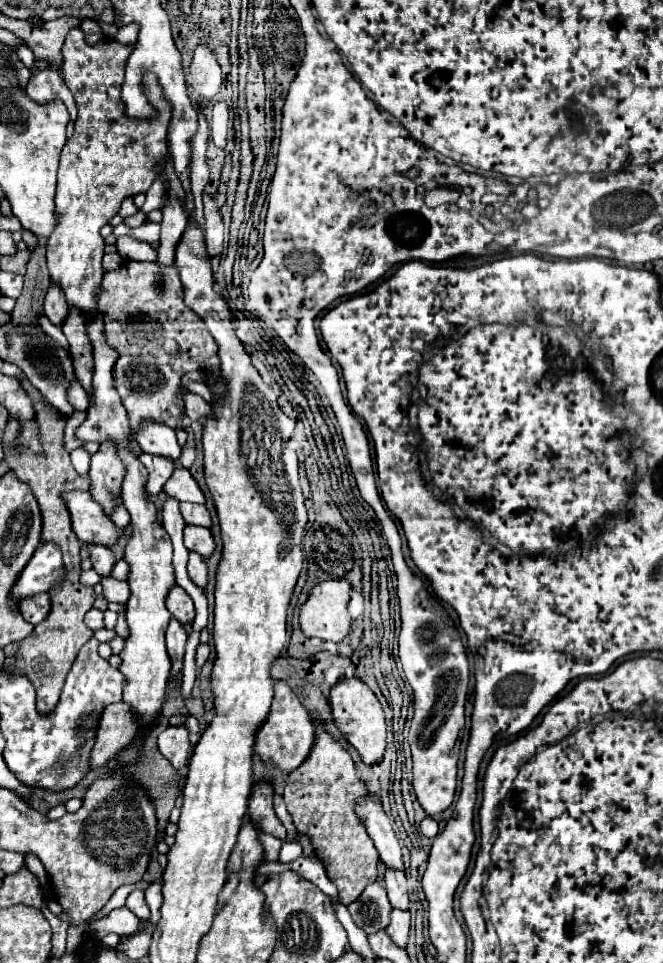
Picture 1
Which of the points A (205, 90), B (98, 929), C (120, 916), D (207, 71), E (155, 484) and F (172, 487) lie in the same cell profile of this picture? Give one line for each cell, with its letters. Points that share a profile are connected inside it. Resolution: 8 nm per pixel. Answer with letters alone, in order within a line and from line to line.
A D
B C
E
F

